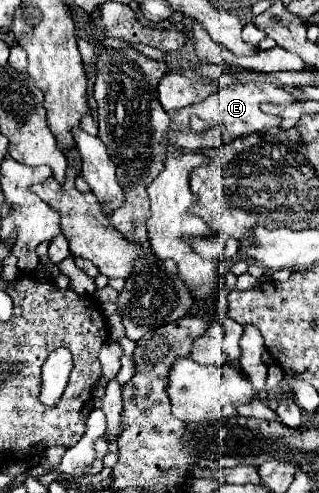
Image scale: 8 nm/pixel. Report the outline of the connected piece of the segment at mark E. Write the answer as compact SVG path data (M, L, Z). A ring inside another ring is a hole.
M263 76L249 78L249 82L243 82L243 84L237 84L237 86L219 88L217 94L211 94L207 100L203 100L199 104L193 104L189 108L181 108L181 110L177 110L173 114L171 126L179 128L177 146L191 148L191 150L197 150L197 148L217 148L217 146L223 146L227 142L233 142L237 136L245 136L245 134L261 132L261 130L267 130L267 128L273 128L273 126L281 126L281 118L279 116L273 116L273 114L267 114L267 112L261 110L261 104L265 104L265 102L285 106L285 104L297 102L297 98L291 96L285 88L275 86L273 82L265 80ZM191 114L197 114L199 118L209 122L209 130L205 134L199 136L199 134L193 134L187 128Z

